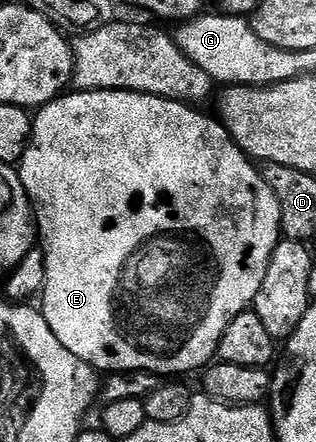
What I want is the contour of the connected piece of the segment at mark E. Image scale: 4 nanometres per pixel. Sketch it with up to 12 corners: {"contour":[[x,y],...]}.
{"contour":[[67,91],[20,161],[42,317],[197,373],[280,202],[221,120]]}

